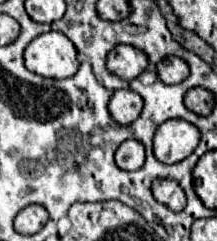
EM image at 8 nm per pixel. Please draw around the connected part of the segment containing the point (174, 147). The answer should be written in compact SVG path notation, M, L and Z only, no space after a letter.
M171 118L163 122L155 132L153 138L155 158L165 164L181 162L197 148L199 138L201 132L195 124L181 118Z

